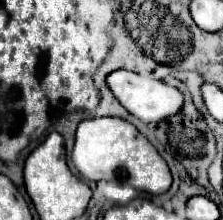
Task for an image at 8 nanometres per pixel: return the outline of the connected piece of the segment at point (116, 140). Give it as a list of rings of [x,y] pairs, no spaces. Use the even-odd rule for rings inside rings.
[[[99,117],[85,119],[77,127],[77,139],[71,153],[75,169],[89,181],[121,181],[137,191],[153,195],[165,193],[171,187],[171,171],[157,149],[125,119]]]

